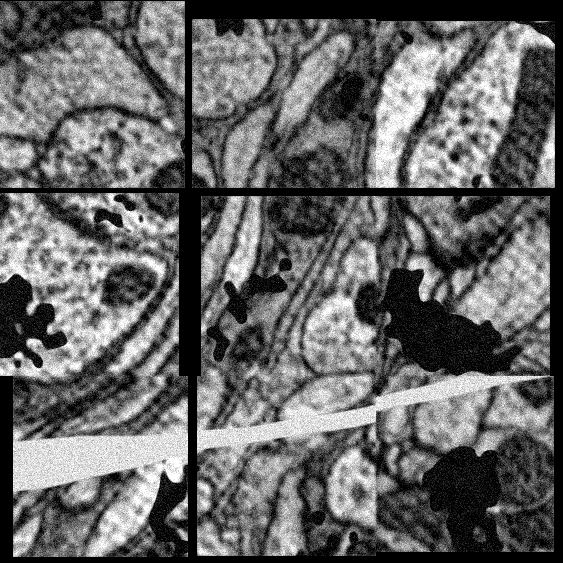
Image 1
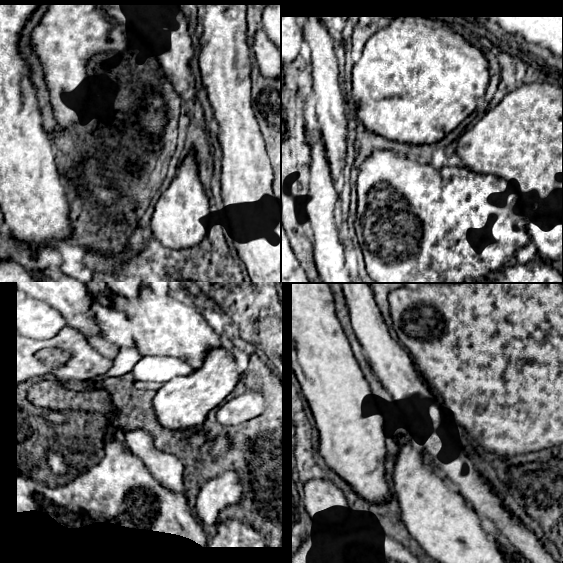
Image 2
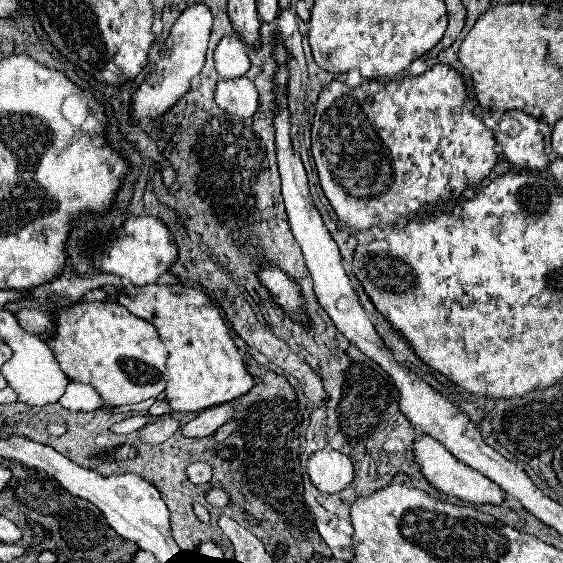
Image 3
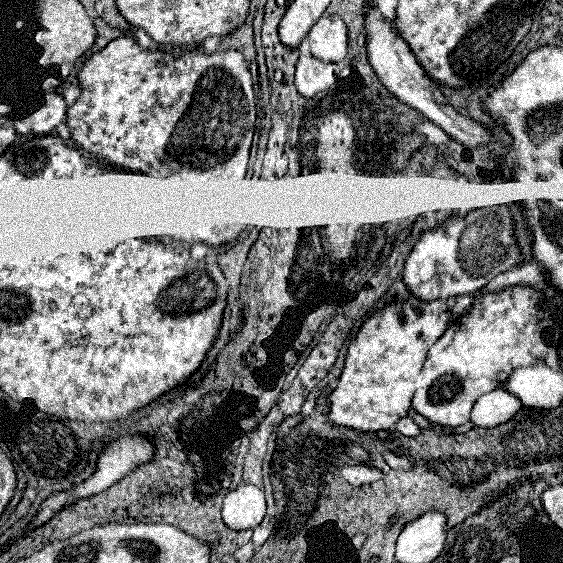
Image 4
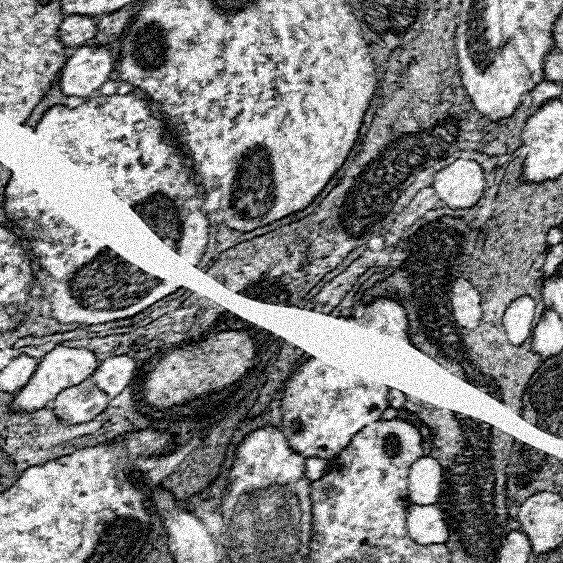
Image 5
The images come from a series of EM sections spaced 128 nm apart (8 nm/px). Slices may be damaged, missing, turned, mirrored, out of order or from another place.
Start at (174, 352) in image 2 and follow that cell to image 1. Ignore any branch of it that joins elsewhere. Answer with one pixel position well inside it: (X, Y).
(330, 395)

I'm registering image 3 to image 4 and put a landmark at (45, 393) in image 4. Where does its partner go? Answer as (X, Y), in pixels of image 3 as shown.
(520, 375)

